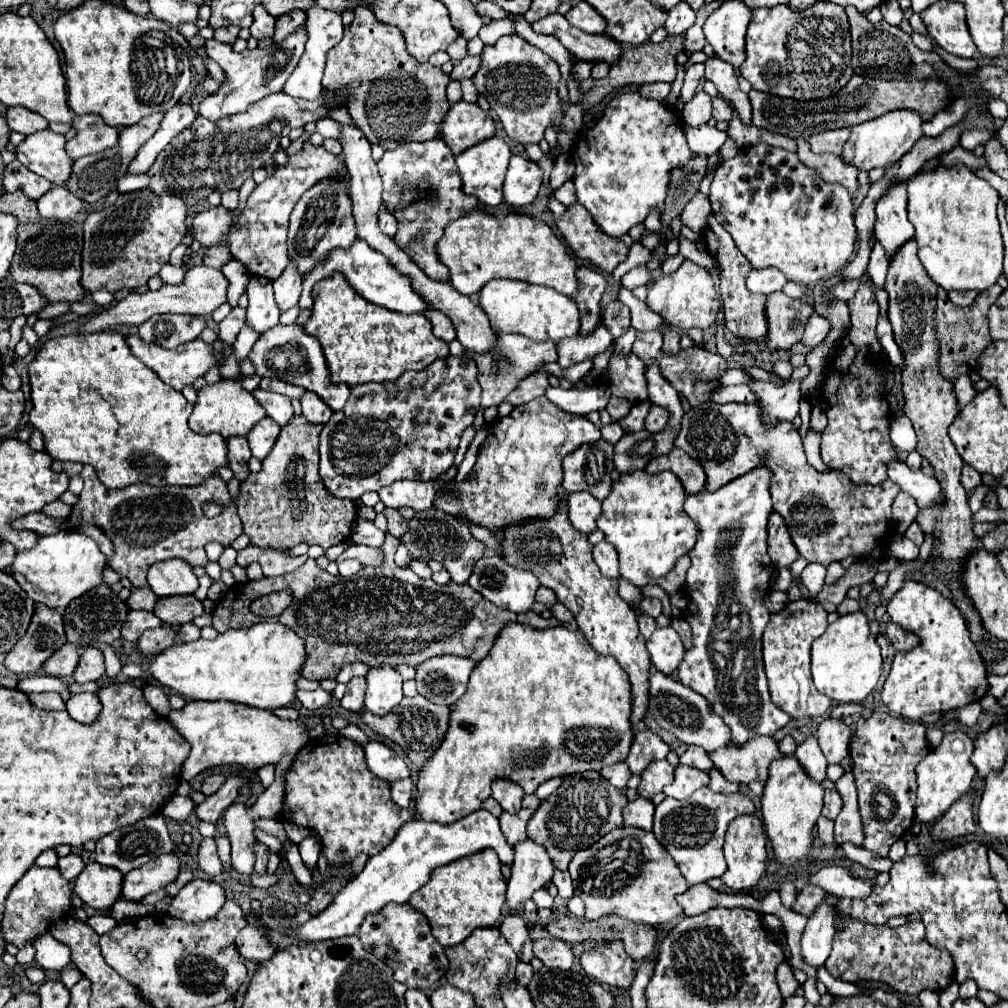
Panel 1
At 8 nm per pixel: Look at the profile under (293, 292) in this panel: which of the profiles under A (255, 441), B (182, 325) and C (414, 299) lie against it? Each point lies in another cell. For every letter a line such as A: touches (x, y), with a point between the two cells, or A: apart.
A: apart
B: apart
C: touches (302, 289)

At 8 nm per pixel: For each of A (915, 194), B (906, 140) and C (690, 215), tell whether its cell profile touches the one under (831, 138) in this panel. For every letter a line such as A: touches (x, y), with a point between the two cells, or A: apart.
A: apart
B: touches (845, 141)
C: apart

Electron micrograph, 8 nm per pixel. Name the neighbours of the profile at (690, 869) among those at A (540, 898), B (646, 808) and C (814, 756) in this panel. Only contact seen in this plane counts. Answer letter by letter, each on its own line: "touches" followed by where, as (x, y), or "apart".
A: apart
B: touches (653, 817)
C: apart

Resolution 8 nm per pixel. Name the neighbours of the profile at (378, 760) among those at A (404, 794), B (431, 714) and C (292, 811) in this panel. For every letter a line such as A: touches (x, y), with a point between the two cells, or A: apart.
A: touches (400, 778)
B: touches (404, 757)
C: touches (369, 770)

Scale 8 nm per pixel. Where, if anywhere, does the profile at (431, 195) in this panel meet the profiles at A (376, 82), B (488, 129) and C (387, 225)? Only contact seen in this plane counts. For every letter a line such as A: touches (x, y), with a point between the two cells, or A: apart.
A: touches (411, 141)
B: touches (447, 144)
C: touches (394, 217)

